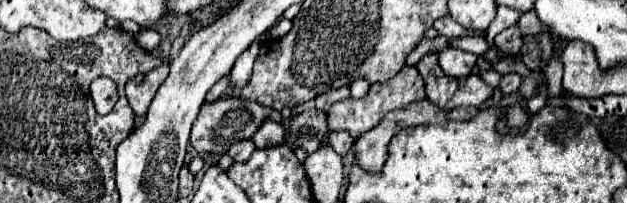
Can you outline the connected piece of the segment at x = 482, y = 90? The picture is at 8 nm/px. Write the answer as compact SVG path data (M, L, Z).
M470 74L462 86L456 90L454 98L450 100L450 106L446 106L446 110L458 108L458 106L482 106L488 98L492 98L494 88L488 86L480 76Z

